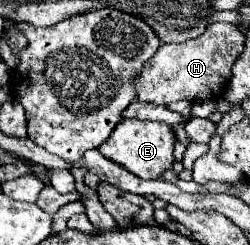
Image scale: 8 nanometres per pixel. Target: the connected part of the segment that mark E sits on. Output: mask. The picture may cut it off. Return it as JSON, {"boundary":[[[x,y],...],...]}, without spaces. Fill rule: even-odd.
{"boundary":[[[125,118],[117,124],[107,142],[99,146],[99,152],[117,164],[123,164],[129,172],[141,178],[161,178],[165,170],[169,170],[175,162],[175,132],[165,122],[141,122],[137,118]]]}

